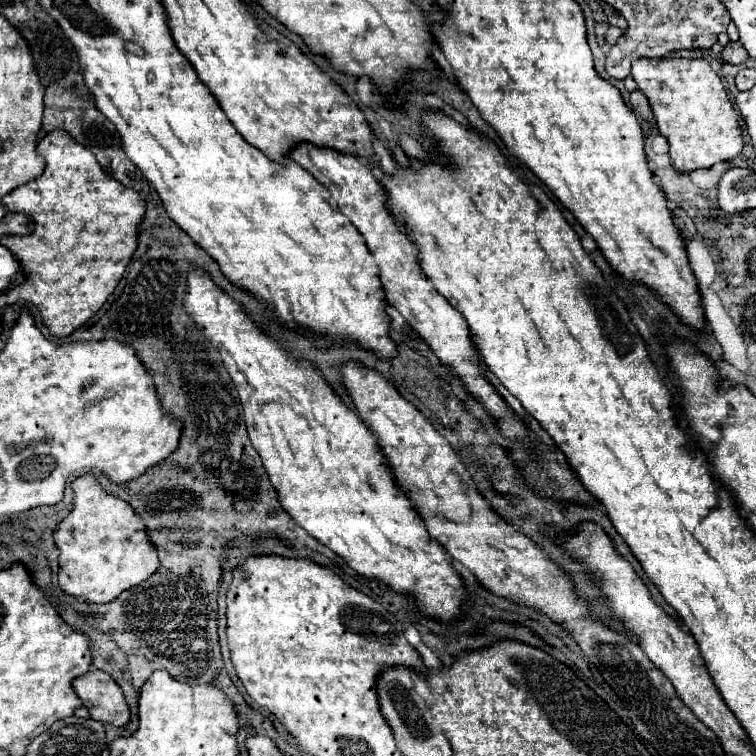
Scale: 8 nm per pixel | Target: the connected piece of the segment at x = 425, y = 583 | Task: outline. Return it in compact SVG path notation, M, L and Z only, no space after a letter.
M193 266L187 274L185 310L195 318L199 332L203 332L203 336L219 350L223 366L227 368L243 404L251 444L259 452L269 480L279 492L279 502L291 518L321 544L337 552L355 572L371 580L383 580L397 592L413 594L421 602L423 614L435 616L443 622L453 620L465 600L461 576L447 560L443 548L427 534L411 502L395 486L375 436L371 436L355 410L333 392L311 362L297 360L263 332L243 306L225 294L203 268Z

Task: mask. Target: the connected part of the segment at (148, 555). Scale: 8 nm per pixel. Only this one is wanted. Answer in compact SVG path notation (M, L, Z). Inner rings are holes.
M89 474L75 478L71 482L71 488L73 488L73 508L71 508L69 516L65 520L61 520L53 532L55 546L61 550L59 586L63 592L67 592L71 596L85 598L85 602L107 604L107 602L115 600L123 590L147 580L159 568L159 558L157 558L157 552L155 552L151 540L145 534L143 520L133 512L133 508L127 502L105 494L105 490Z

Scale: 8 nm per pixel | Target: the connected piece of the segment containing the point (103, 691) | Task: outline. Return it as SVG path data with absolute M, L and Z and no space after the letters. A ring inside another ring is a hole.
M89 670L77 676L73 680L73 690L93 720L115 726L125 726L129 722L129 708L123 692L107 672Z

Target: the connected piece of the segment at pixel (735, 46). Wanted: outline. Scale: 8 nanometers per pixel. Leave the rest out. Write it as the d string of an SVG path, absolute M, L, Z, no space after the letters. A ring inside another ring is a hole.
M729 42L727 46L723 46L721 58L729 64L743 64L747 60L747 50L739 42Z

